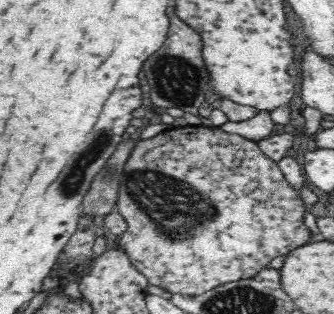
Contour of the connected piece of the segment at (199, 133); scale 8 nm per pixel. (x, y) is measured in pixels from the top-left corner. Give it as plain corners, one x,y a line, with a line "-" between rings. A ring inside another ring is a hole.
188,124
184,128
170,128
148,140
138,140
122,176
118,210
128,222
128,230
120,236
120,248
128,254
132,266
148,278
150,286
160,286
172,294
192,298
230,282
250,280
270,268
268,264
276,256
288,254
290,246
296,246
296,242
298,246
312,242
312,234
304,226
306,204
286,176
282,176
278,164
264,156
256,142
242,136
232,136
220,128
-
222,152
228,152
228,160
224,160
228,170
232,170
230,158
238,152
240,164
238,168
234,166
234,184
220,184
220,174
224,170
220,168
220,158
224,158
220,156

